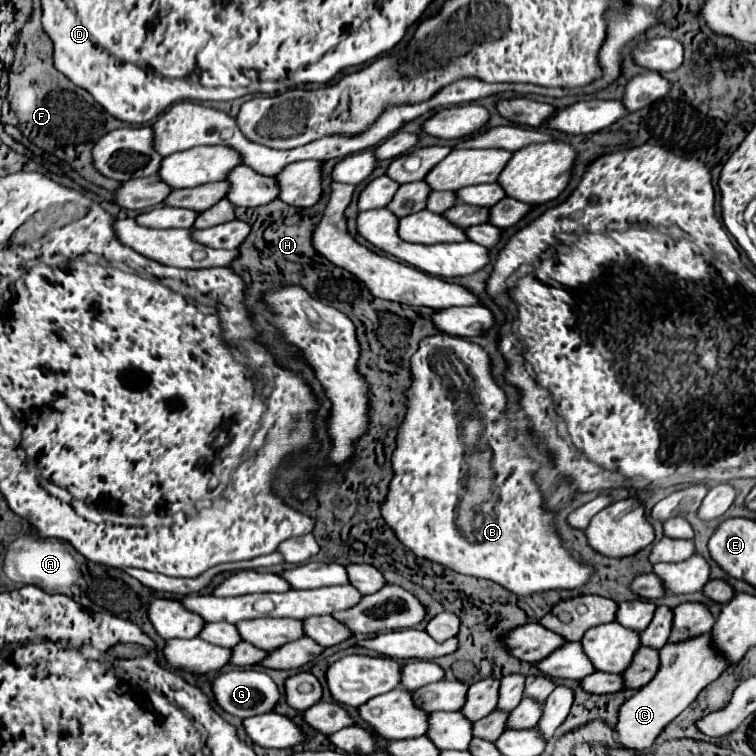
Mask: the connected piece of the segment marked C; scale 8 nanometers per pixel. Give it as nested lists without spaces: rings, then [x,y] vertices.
[[[700,635],[698,639],[688,639],[676,645],[664,645],[660,649],[660,667],[650,683],[636,691],[618,713],[616,741],[634,751],[644,751],[654,745],[658,735],[668,723],[672,723],[696,697],[698,693],[716,681],[728,663],[710,647],[710,635]]]

